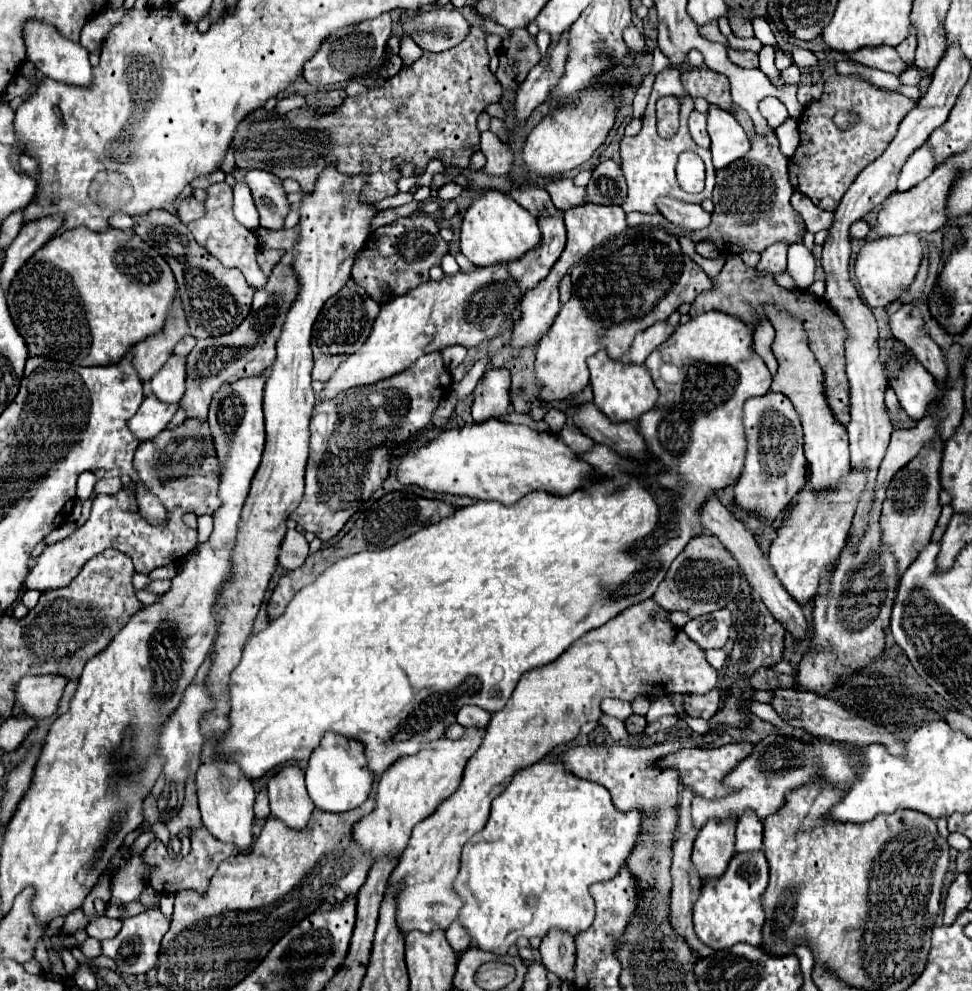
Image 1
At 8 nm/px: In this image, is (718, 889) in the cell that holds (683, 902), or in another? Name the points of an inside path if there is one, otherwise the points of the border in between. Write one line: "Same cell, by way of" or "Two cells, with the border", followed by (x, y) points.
Two cells, with the border (702, 883), (699, 899), (695, 902), (694, 911), (692, 911), (692, 921), (697, 938), (715, 951)

